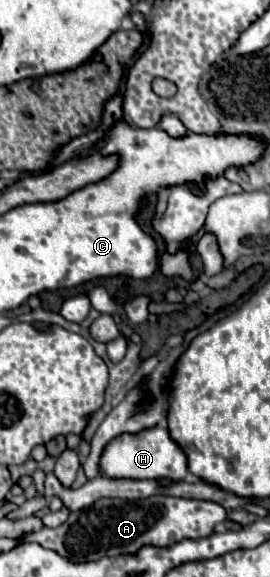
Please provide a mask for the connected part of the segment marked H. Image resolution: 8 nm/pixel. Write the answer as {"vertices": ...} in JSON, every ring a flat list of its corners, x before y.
{"vertices":[[166,426,140,430,138,434,120,434,104,448,100,456,100,474,106,478,132,478,132,480,188,480,188,464,184,452,168,436]]}

